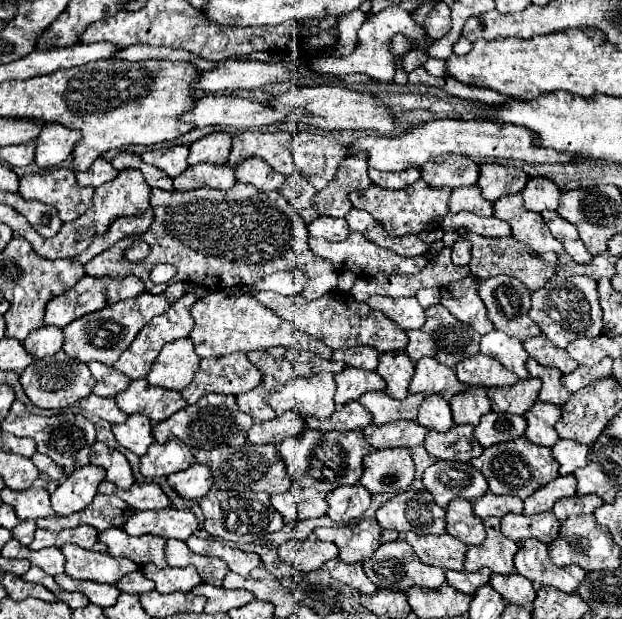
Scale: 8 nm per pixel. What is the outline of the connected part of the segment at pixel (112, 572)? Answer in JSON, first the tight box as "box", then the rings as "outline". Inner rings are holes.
{"box":[64,545,140,583],"outline":[[[64,545],[66,555],[66,575],[74,579],[88,579],[96,583],[118,583],[124,575],[138,571],[140,567],[130,559],[114,559],[106,553],[92,553],[78,545]]]}

